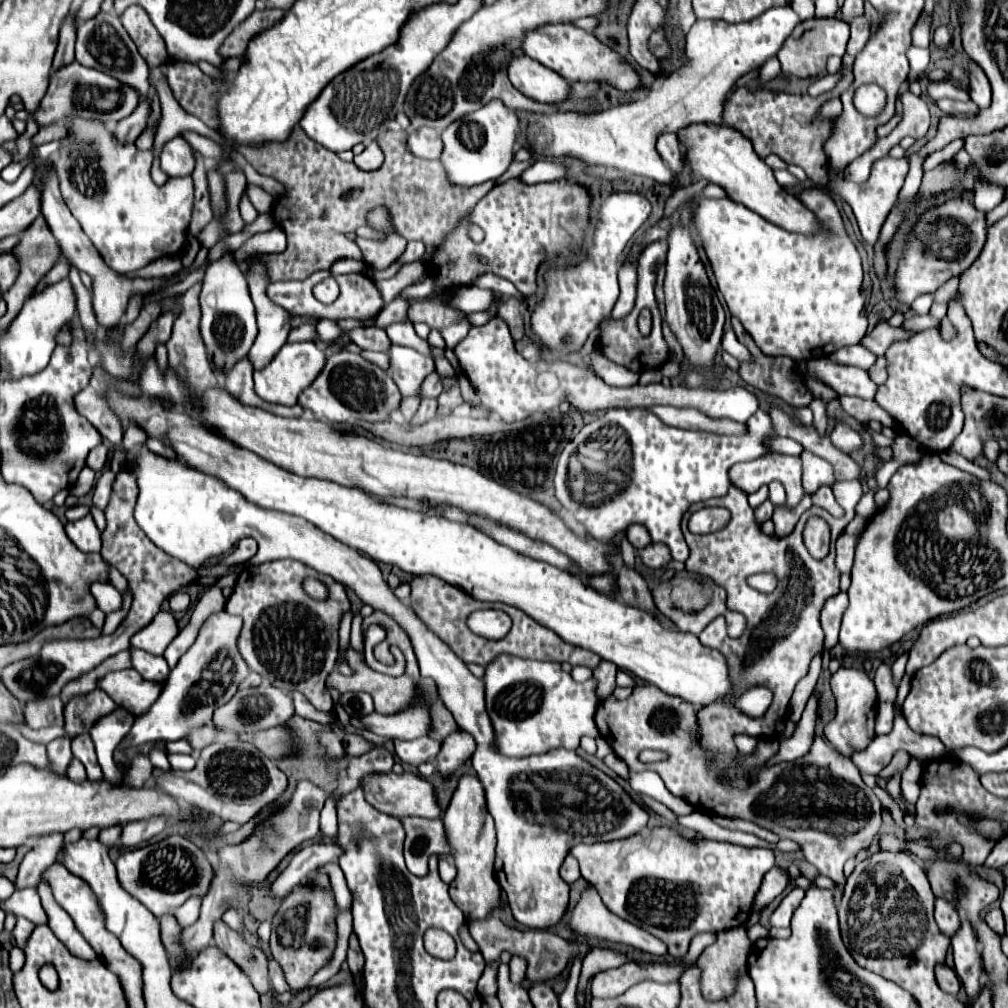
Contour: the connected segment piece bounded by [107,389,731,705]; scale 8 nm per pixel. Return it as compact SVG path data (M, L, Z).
M115 389L109 391L107 399L115 403L115 411L121 417L123 427L127 427L129 419L135 419L149 437L163 439L185 463L223 479L229 487L243 493L247 501L265 509L303 517L341 543L365 553L373 561L397 565L411 575L435 575L455 587L461 587L479 601L501 601L513 605L531 615L537 623L553 629L563 641L595 651L605 661L613 661L619 669L657 685L669 695L679 695L693 705L707 705L715 701L715 697L723 697L731 687L725 657L715 649L703 647L695 635L667 631L655 617L647 617L645 611L629 607L605 593L597 593L579 577L563 569L513 553L513 549L499 545L495 539L479 533L471 525L399 509L397 505L371 499L359 489L349 489L333 481L299 477L263 457L257 457L249 449L241 449L217 437L179 411L165 411L163 407L149 405L143 399L121 397Z

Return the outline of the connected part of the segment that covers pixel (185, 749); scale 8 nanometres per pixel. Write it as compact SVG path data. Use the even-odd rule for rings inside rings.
M167 741L167 753L189 753L195 755L187 741Z

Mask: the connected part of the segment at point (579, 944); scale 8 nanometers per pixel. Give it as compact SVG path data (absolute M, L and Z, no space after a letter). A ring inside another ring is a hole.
M489 917L483 921L471 921L469 923L471 937L479 945L485 963L488 964L500 958L501 951L509 951L511 955L519 955L527 961L527 981L531 983L543 983L553 977L557 977L571 959L585 957L591 951L591 945L585 941L567 941L555 933L543 931L543 929L511 929L507 927L499 917Z

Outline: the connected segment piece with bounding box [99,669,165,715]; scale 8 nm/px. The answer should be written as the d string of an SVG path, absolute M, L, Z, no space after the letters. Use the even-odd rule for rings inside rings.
M135 669L113 671L99 681L99 687L103 687L117 705L133 715L147 713L147 707L151 707L155 697L163 691L163 685L165 681L143 681Z

